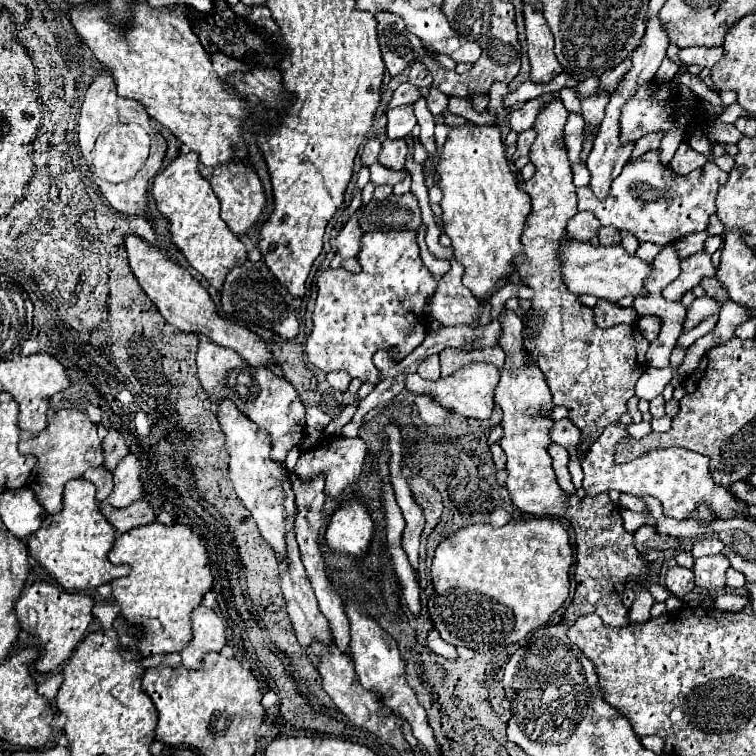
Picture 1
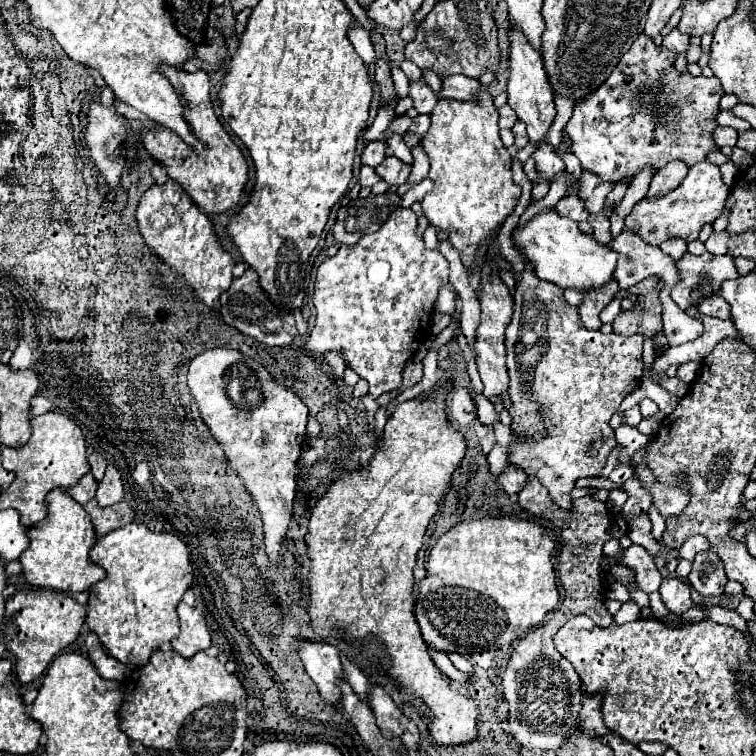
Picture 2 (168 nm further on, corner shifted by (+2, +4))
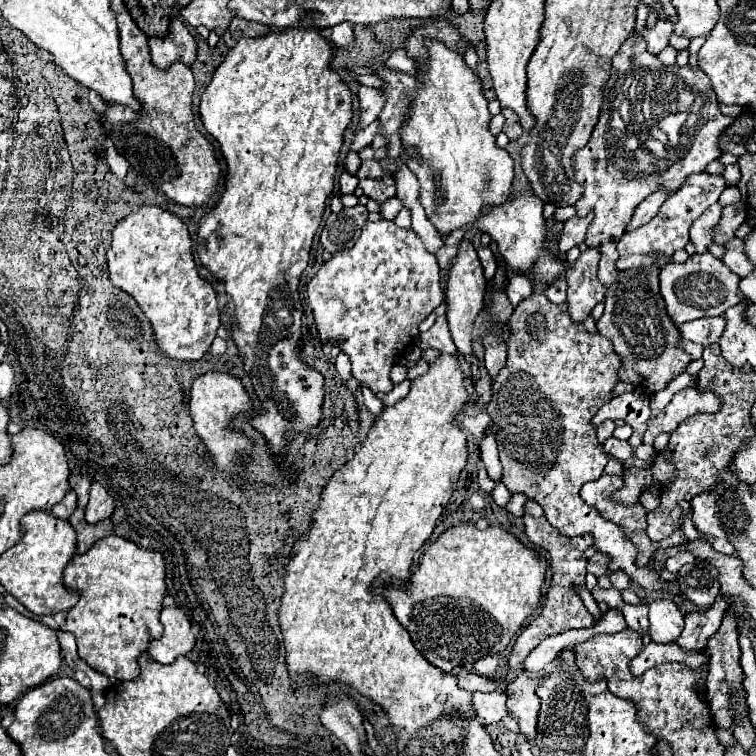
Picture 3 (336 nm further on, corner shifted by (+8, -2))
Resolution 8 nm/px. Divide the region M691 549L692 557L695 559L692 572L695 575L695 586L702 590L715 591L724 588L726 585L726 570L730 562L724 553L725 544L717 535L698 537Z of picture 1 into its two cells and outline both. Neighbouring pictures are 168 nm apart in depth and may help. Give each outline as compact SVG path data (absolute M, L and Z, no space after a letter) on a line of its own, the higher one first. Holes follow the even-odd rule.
M717 535L698 537L691 549L692 557L698 559L704 556L716 555L724 552L725 544Z
M724 552L695 559L692 572L695 575L695 586L702 590L715 591L726 585L726 570L730 562Z

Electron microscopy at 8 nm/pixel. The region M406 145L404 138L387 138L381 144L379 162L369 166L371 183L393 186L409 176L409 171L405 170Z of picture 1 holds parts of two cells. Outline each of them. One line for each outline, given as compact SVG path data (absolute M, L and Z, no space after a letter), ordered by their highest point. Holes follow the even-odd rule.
M387 138L381 144L381 153L379 155L380 164L390 169L405 170L405 157L407 157L406 145L404 138Z
M380 162L370 164L369 170L370 182L374 183L376 186L385 184L393 186L405 179L406 176L409 176L409 171L407 170L395 170L389 167L383 167Z

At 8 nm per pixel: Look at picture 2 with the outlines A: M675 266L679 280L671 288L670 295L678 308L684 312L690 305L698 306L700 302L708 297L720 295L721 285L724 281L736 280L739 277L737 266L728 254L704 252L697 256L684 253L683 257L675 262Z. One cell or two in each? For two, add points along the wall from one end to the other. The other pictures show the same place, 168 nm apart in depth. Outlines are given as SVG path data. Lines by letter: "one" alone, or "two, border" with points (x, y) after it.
A: one

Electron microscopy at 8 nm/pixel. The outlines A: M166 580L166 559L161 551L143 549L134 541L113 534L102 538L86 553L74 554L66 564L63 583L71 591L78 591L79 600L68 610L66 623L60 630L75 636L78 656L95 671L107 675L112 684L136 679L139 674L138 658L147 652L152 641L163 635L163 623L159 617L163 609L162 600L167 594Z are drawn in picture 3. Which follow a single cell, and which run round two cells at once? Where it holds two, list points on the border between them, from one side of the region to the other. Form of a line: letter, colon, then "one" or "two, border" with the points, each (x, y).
A: one

